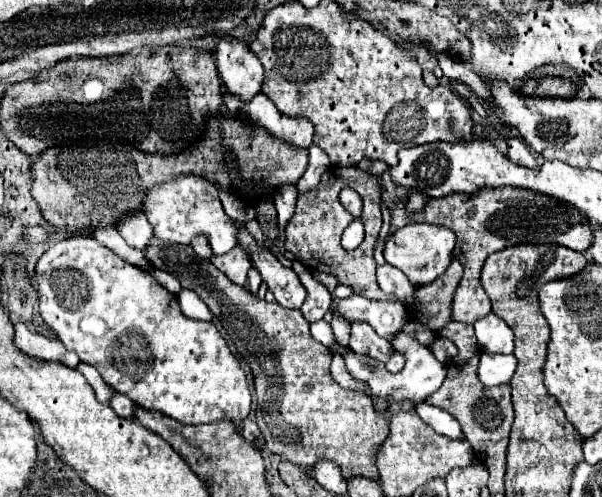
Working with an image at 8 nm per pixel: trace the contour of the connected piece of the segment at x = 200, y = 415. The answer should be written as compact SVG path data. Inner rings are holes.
M68 238L62 242L52 244L42 258L38 260L36 266L36 282L34 288L38 290L40 296L40 316L46 322L48 328L52 328L58 336L58 340L68 348L78 352L80 360L94 366L100 376L104 378L104 382L108 386L112 386L116 392L126 394L134 404L146 408L146 410L156 410L162 412L174 420L178 420L180 424L208 424L208 422L218 422L218 420L230 420L230 422L242 422L248 414L250 414L250 406L252 406L252 394L248 388L248 380L246 380L246 372L240 366L240 360L230 352L226 340L222 338L222 334L216 330L216 326L212 322L202 322L202 320L192 320L186 318L180 310L178 298L174 294L170 294L166 288L162 288L148 270L138 268L130 262L126 262L124 258L120 258L116 252L112 252L110 248L106 248L104 244L100 244L96 238Z

